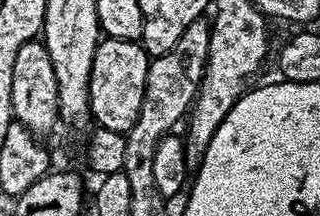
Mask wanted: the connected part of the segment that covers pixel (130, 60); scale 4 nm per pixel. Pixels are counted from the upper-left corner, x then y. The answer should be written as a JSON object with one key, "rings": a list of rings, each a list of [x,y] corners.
{"rings":[[[102,37],[97,44],[89,77],[89,113],[97,126],[126,135],[139,116],[147,84],[150,55],[140,41]]]}

